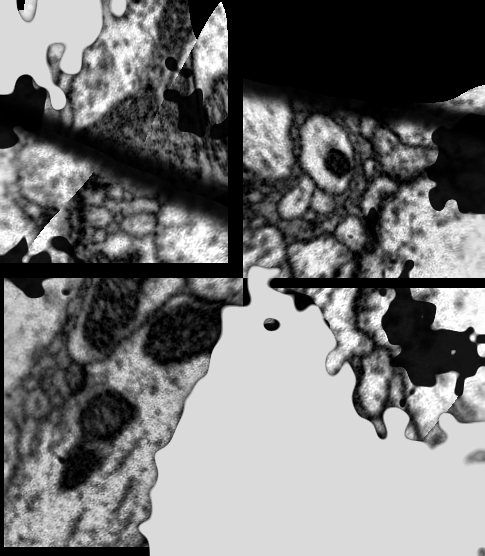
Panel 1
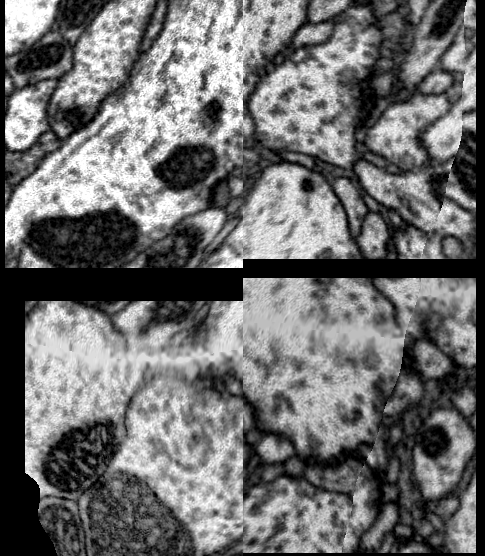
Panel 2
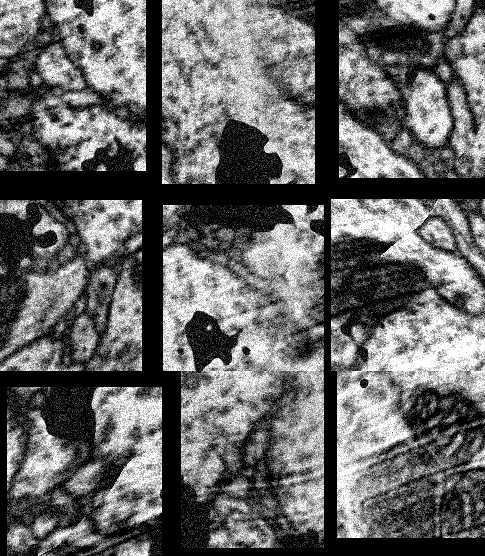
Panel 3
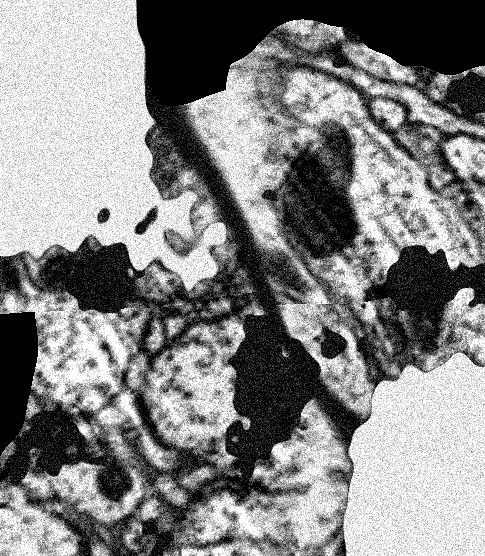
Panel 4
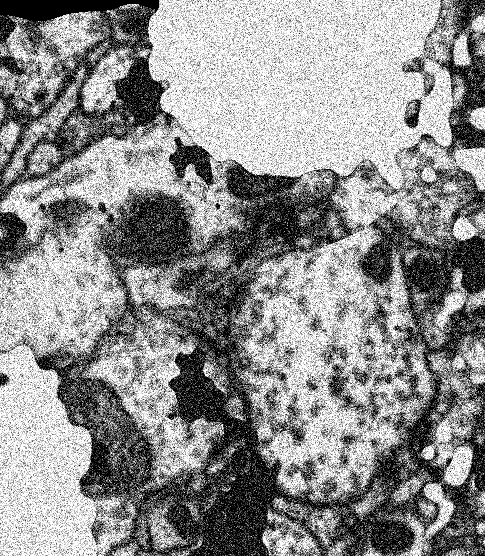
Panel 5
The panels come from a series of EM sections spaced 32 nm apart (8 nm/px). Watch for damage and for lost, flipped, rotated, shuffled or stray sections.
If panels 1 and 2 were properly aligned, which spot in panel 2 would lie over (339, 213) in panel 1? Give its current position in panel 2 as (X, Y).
(447, 386)

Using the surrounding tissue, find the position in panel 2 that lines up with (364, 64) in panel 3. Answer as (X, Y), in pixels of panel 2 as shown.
(77, 70)

